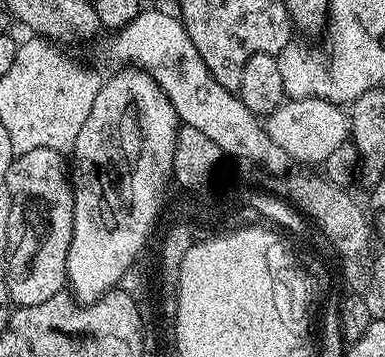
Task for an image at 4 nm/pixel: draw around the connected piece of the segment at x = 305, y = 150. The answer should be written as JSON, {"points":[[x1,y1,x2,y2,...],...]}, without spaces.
{"points":[[319,97,308,99,289,99,282,102,276,111,272,111,264,121,268,135,272,143,288,151,291,162,300,164,302,167,318,167,322,162,340,147,340,143,348,140,348,117,339,106,331,101,325,101]]}

